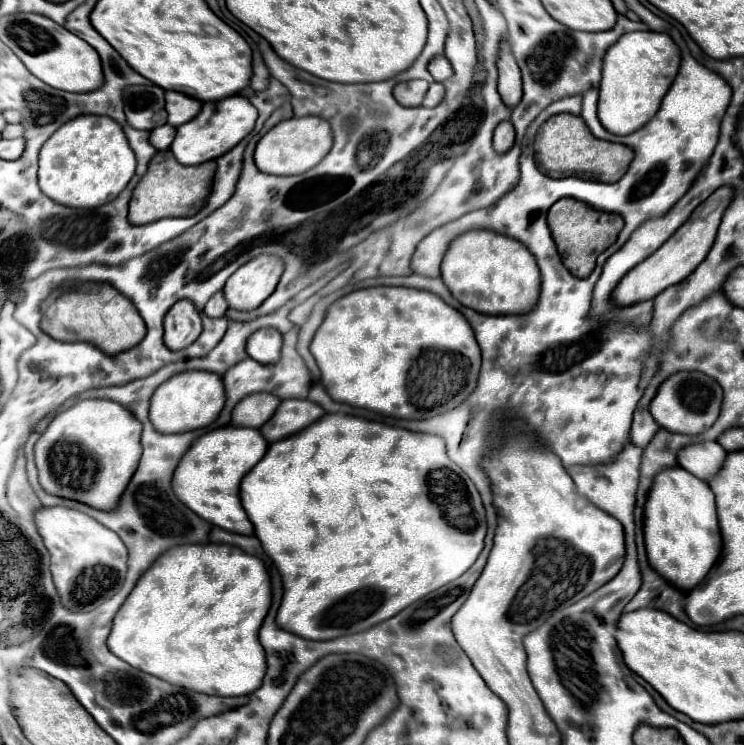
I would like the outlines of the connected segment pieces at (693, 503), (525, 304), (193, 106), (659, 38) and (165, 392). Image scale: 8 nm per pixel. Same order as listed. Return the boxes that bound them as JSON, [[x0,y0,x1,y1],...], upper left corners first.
[[645,465,721,589],[441,229,541,313],[165,91,201,127],[597,31,679,135],[149,371,225,433]]

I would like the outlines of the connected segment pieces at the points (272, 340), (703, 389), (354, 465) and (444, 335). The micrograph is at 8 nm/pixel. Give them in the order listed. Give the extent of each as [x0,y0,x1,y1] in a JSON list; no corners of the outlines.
[[245,327,281,363],[649,371,723,435],[241,413,487,641],[309,287,481,419]]

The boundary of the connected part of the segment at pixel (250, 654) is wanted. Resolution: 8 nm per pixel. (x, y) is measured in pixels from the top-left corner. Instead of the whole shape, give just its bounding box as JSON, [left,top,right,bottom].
[107,543,271,697]

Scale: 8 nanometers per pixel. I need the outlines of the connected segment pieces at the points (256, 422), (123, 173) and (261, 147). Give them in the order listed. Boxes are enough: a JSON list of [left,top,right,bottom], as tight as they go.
[[231,393,281,429],[39,115,135,209],[255,117,333,175]]

